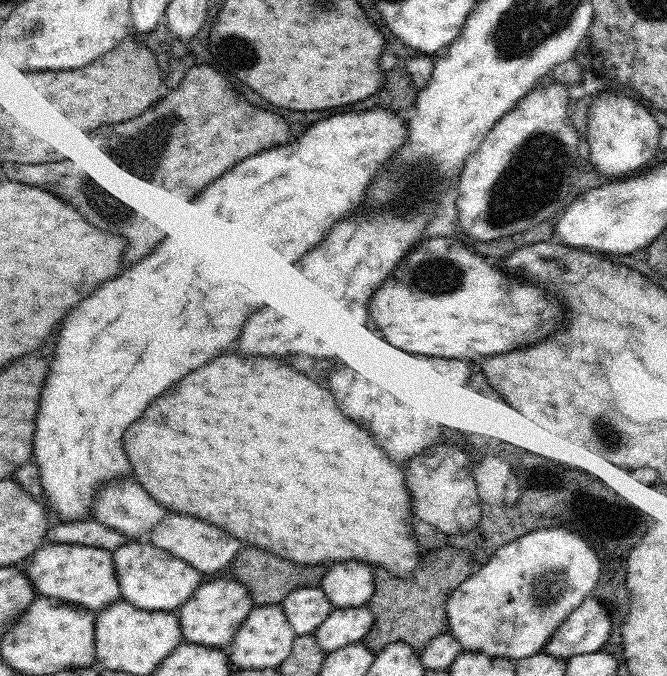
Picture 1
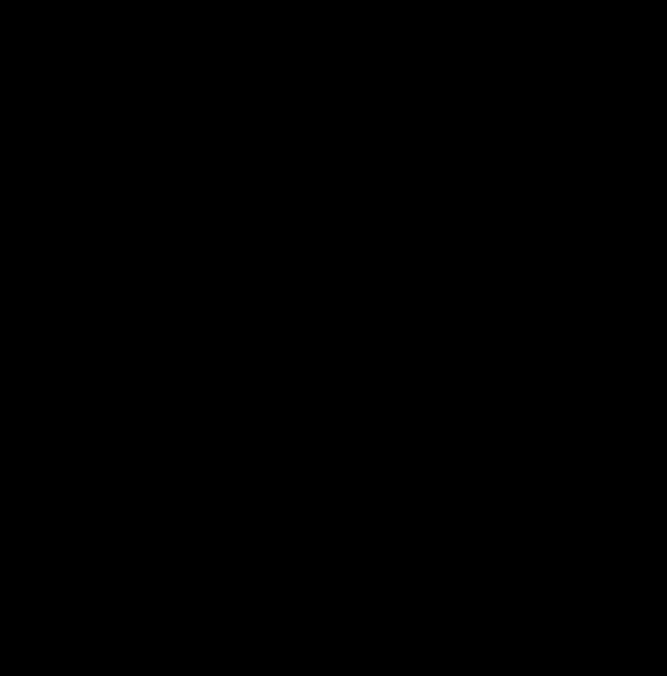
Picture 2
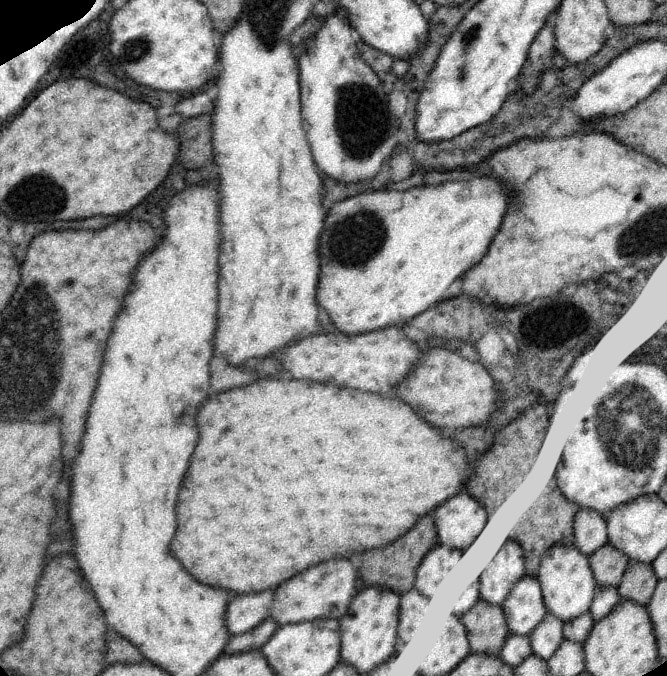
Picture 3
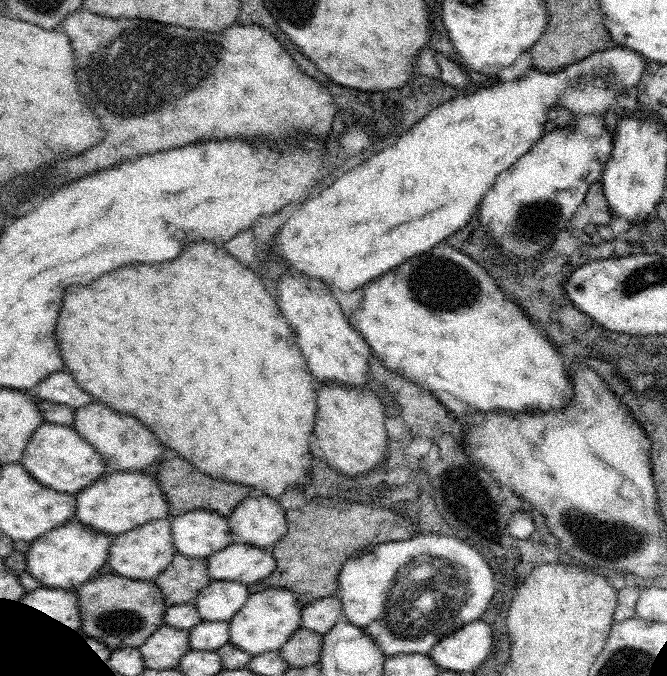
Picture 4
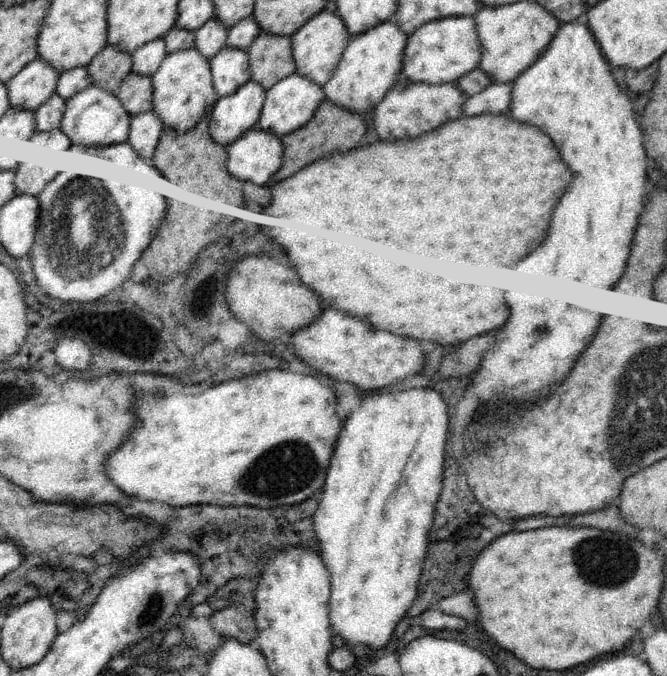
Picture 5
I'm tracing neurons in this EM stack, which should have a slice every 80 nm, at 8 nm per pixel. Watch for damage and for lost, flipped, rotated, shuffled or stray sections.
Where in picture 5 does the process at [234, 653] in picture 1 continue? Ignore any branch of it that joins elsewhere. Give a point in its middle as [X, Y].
[317, 46]

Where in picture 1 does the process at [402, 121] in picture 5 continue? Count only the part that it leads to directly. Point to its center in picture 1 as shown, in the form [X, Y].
[205, 548]

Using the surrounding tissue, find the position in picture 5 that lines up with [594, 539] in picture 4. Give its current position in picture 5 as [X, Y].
[4, 390]

